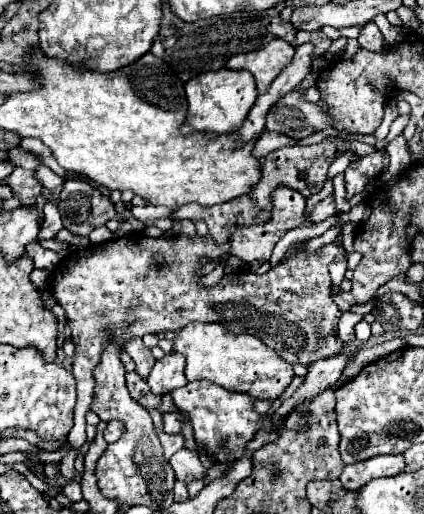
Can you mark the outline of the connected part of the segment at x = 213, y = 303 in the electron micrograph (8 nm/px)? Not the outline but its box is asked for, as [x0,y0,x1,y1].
[50,234,342,482]

